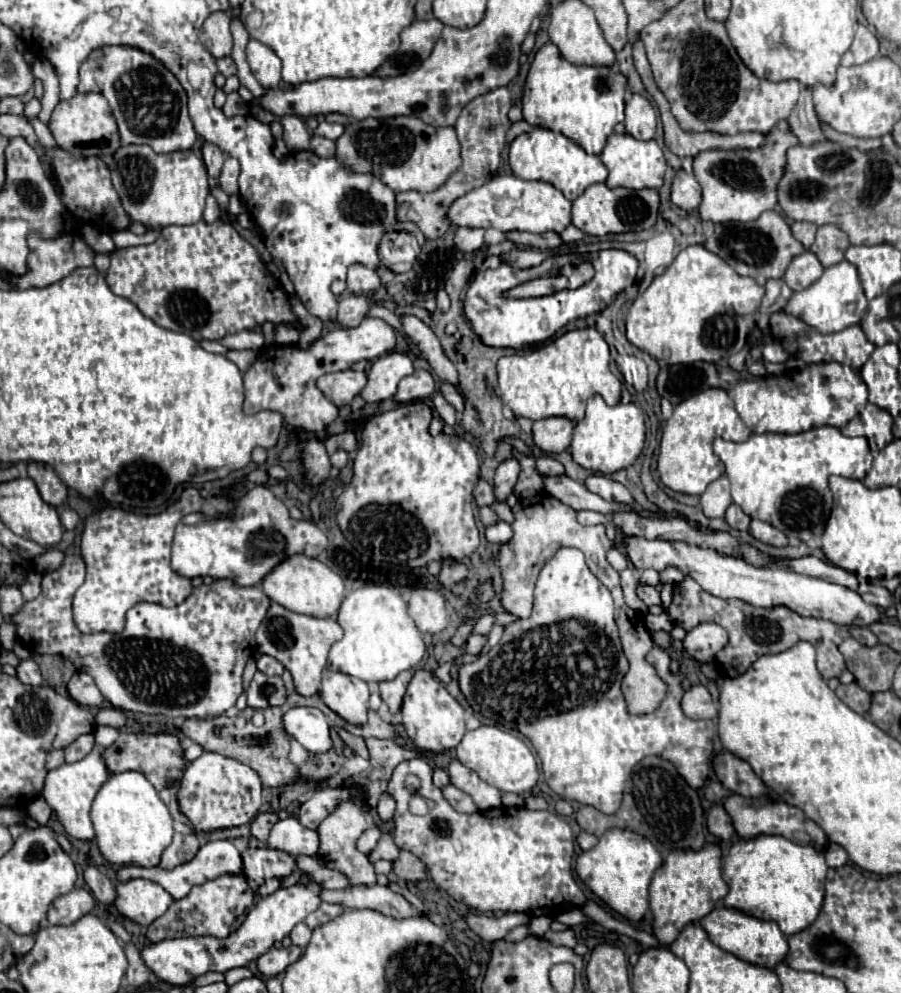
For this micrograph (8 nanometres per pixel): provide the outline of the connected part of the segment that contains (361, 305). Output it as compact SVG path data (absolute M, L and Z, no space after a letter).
M345 295L339 301L337 321L343 327L357 327L369 313L369 301L363 295Z

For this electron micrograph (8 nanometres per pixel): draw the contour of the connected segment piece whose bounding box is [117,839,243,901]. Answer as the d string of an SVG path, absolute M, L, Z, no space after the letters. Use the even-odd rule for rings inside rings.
M223 839L223 841L209 841L205 843L199 853L195 855L195 859L191 859L189 863L183 863L171 871L167 869L161 869L161 867L151 867L151 869L145 869L145 867L137 867L137 865L129 865L129 867L121 867L117 871L117 881L127 881L127 879L135 879L135 877L141 877L141 879L149 879L149 881L155 881L159 883L171 897L173 901L179 901L183 897L189 895L189 891L195 887L195 885L201 885L209 879L217 879L219 875L223 873L231 873L231 875L241 875L243 877L243 859L241 859L241 853L237 851L237 847L233 845L233 841L229 839Z

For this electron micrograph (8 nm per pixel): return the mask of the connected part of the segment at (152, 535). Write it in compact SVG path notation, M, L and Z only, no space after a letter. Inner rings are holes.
M189 487L181 493L181 499L169 505L161 515L147 517L107 507L87 517L81 535L81 555L87 565L87 577L73 599L73 619L79 631L121 633L125 611L139 601L151 601L163 607L179 605L191 593L191 581L177 575L169 565L175 525L195 511L219 517L231 507L233 501L229 499L203 499L195 487Z

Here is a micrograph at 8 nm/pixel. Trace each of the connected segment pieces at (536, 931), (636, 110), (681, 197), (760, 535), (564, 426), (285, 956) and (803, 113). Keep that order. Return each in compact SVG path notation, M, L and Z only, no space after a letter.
M533 917L533 919L529 921L529 933L543 937L545 931L549 929L549 925L551 925L551 919L549 919L549 917Z
M631 94L631 97L625 101L625 129L631 137L649 141L655 135L657 127L657 113L653 105L641 97L640 94Z
M679 169L673 177L671 201L685 211L693 211L701 203L701 187L697 179L693 175L687 175L683 169Z
M753 519L753 521L751 521L749 533L751 533L757 541L767 543L767 545L773 545L773 547L785 547L785 545L787 545L787 537L785 537L779 529L775 529L775 527L771 527L769 523L759 521L759 519Z
M549 417L533 423L533 441L547 455L565 451L571 445L575 423L567 417Z
M297 945L283 947L283 949L271 947L271 951L267 951L257 959L257 967L265 977L275 977L275 975L281 975L291 963L299 961L301 955L303 955L303 949Z
M803 87L801 97L795 105L795 111L791 113L789 127L795 133L795 137L799 139L799 143L803 143L803 145L811 145L811 143L817 143L817 141L825 139L823 131L819 127L819 117L815 113L809 87Z

